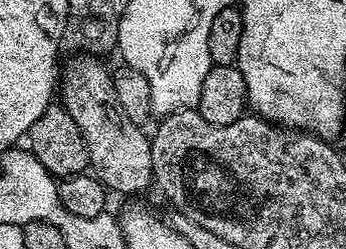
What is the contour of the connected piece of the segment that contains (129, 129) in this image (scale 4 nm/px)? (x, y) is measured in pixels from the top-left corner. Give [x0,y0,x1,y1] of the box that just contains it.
[59,55,154,195]

